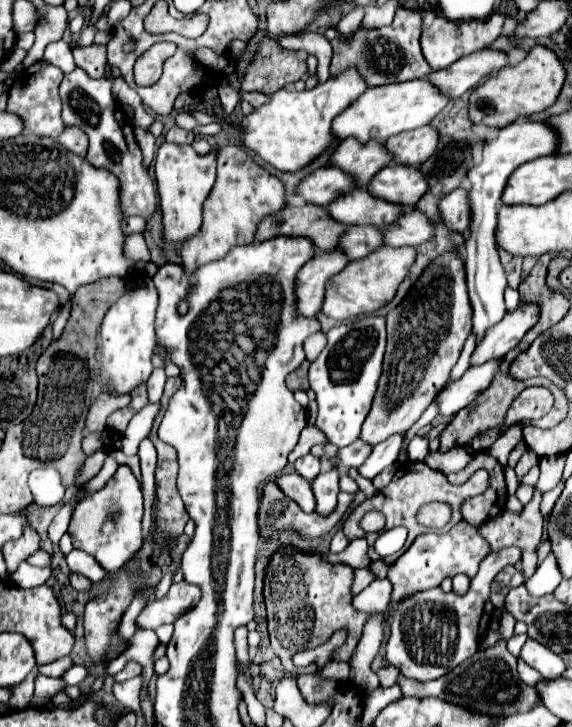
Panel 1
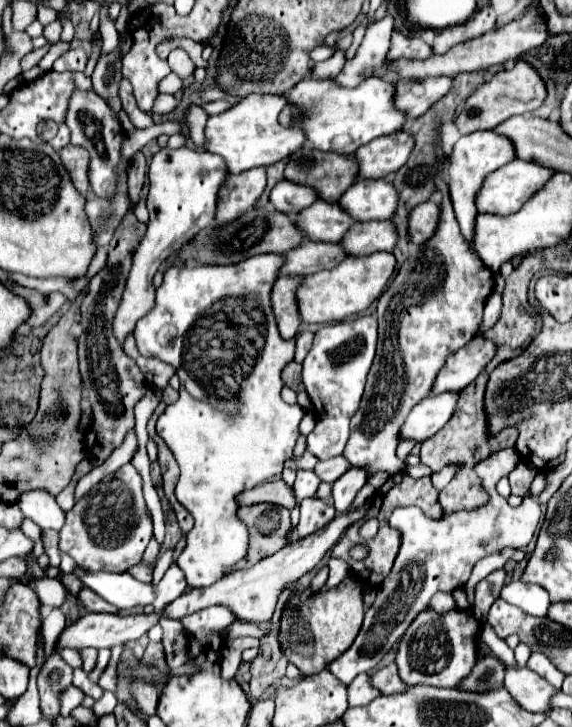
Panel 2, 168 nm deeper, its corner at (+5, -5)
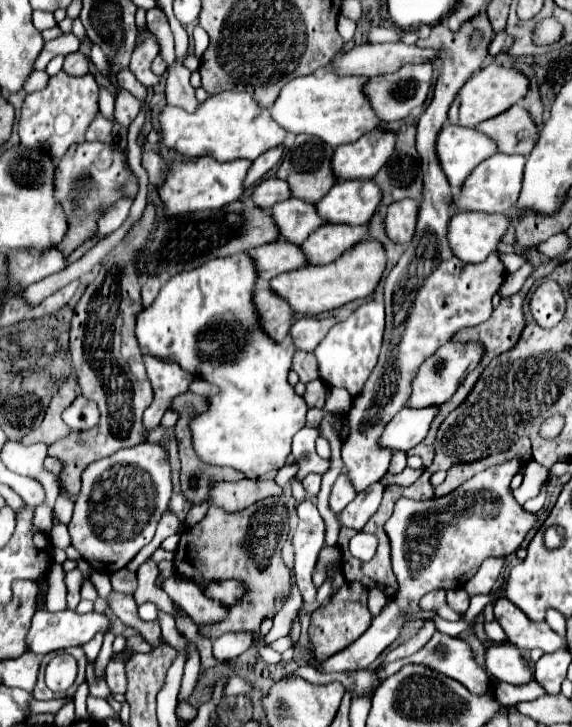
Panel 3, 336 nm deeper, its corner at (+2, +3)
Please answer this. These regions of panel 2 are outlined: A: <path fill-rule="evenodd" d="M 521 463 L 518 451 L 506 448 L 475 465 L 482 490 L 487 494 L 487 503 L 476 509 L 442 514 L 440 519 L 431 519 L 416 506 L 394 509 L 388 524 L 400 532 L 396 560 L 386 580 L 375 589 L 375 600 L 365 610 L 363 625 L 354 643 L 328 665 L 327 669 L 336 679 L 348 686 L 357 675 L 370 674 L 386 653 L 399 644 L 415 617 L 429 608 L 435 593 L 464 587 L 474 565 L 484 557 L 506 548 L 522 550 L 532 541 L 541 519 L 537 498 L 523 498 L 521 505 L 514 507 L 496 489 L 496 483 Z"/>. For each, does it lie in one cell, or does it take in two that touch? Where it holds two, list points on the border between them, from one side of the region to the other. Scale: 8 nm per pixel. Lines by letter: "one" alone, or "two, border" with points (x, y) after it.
A: one

